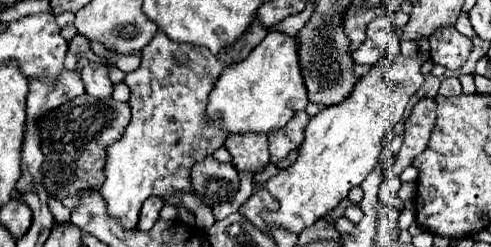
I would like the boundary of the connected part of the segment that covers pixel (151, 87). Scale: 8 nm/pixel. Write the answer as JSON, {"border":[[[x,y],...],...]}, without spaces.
{"border":[[[254,17],[252,27],[248,27],[244,37],[216,55],[192,43],[176,43],[166,35],[156,35],[156,39],[144,47],[140,67],[124,79],[130,87],[132,121],[126,127],[124,137],[108,147],[104,169],[106,181],[100,187],[100,193],[108,203],[108,213],[126,229],[136,229],[140,207],[148,197],[164,197],[172,191],[192,191],[188,175],[190,167],[202,159],[202,149],[206,157],[226,141],[220,129],[204,125],[204,117],[208,117],[208,93],[218,81],[222,69],[242,61],[266,37],[266,33],[268,29],[260,25],[258,17]]]}

